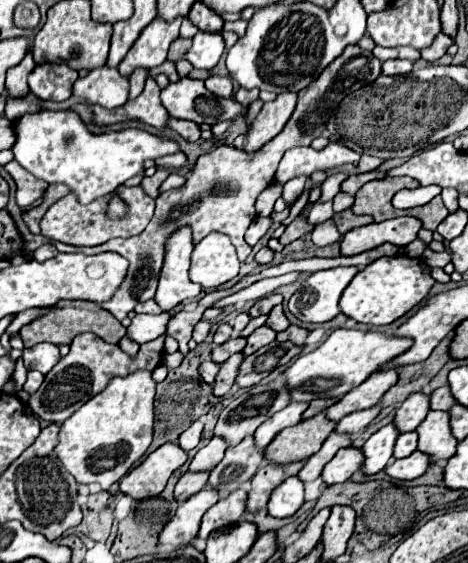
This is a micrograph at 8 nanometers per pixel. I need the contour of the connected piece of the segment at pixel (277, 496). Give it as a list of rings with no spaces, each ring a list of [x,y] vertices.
[[[292,476],[284,480],[270,496],[268,512],[274,518],[288,518],[294,516],[304,504],[304,484]]]

